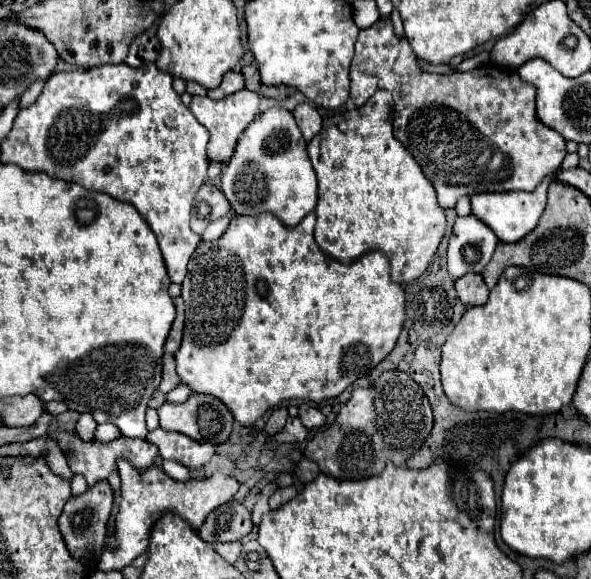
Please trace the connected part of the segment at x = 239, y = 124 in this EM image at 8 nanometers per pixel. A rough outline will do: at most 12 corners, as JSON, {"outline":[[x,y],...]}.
{"outline":[[246,88],[222,100],[194,96],[190,112],[210,132],[208,158],[226,162],[256,118]]}

